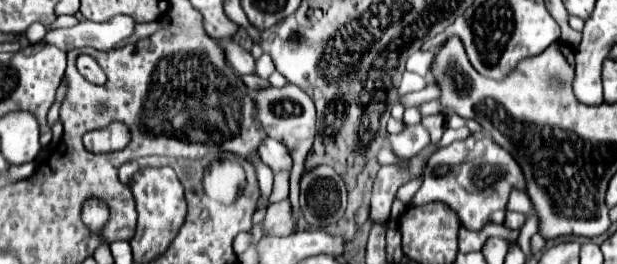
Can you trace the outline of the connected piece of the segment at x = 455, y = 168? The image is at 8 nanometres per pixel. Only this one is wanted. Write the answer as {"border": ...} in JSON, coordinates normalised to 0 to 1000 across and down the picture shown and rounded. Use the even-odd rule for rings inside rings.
{"border":[[[770,500],[757,530],[734,538],[695,591],[686,697],[666,773],[721,765],[744,811],[757,871],[780,871],[793,841],[796,803],[818,795],[828,712],[851,720],[841,621],[796,515]]]}

